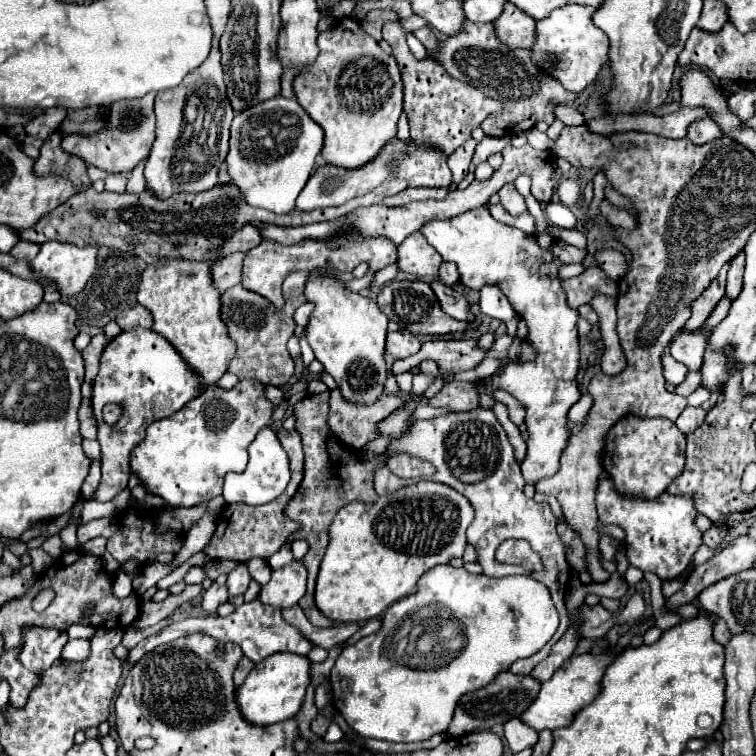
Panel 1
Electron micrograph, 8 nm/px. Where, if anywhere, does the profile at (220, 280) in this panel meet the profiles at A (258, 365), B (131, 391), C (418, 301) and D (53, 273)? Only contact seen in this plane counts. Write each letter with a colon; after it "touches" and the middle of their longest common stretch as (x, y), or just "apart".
A: touches (231, 287)
B: apart
C: apart
D: apart

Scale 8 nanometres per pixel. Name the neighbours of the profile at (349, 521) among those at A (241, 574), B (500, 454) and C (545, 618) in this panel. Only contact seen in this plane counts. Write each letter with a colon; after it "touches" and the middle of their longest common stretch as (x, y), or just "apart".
A: apart
B: touches (464, 496)
C: touches (415, 587)

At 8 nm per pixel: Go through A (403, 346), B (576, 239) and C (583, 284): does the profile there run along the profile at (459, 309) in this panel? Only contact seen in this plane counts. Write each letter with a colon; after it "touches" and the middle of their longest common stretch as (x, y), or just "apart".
A: apart
B: apart
C: apart

